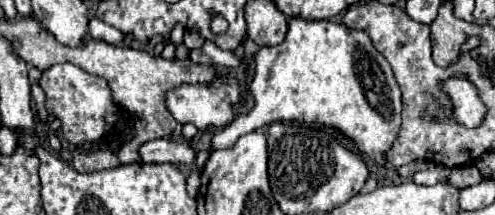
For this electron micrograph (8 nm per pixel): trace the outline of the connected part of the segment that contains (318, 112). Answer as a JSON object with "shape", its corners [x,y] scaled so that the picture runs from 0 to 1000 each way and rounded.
{"shape":[[[592,74],[580,93],[576,186],[560,214],[531,214],[511,260],[519,326],[507,381],[507,437],[515,456],[515,502],[503,530],[491,530],[471,558],[467,586],[438,614],[426,651],[426,698],[467,688],[483,633],[503,623],[535,577],[604,558],[636,567],[653,586],[673,586],[701,623],[733,716],[754,735],[762,763],[778,763],[778,707],[790,688],[790,660],[802,633],[810,577],[810,419],[794,363],[786,288],[758,233],[749,177],[733,140],[701,130],[689,102],[673,93],[616,93]]]}

